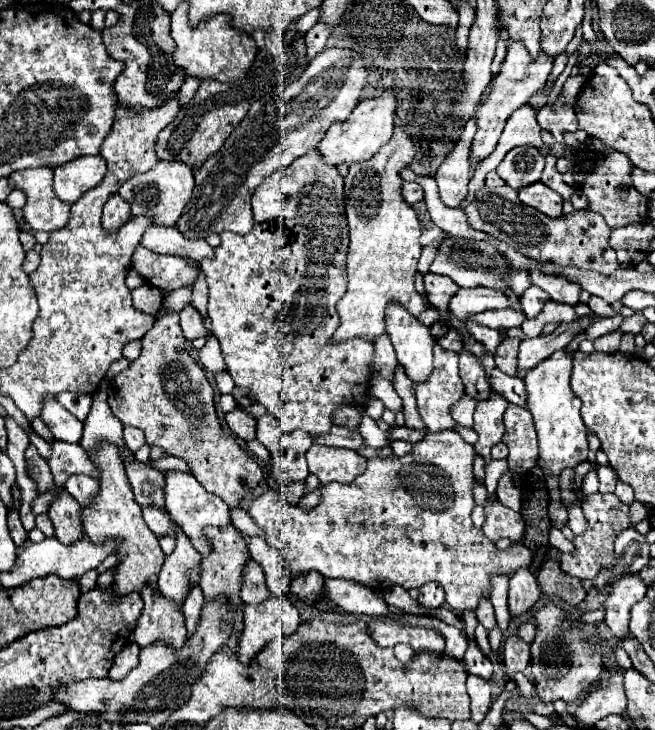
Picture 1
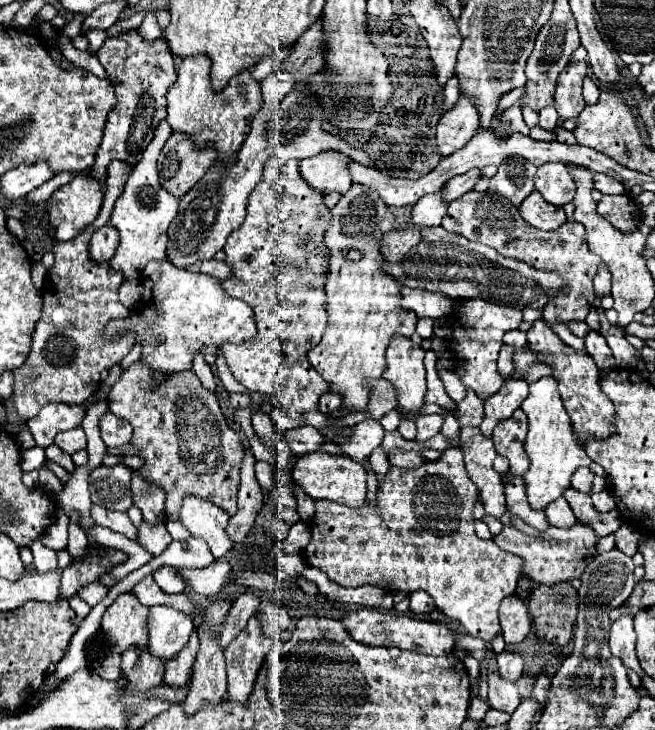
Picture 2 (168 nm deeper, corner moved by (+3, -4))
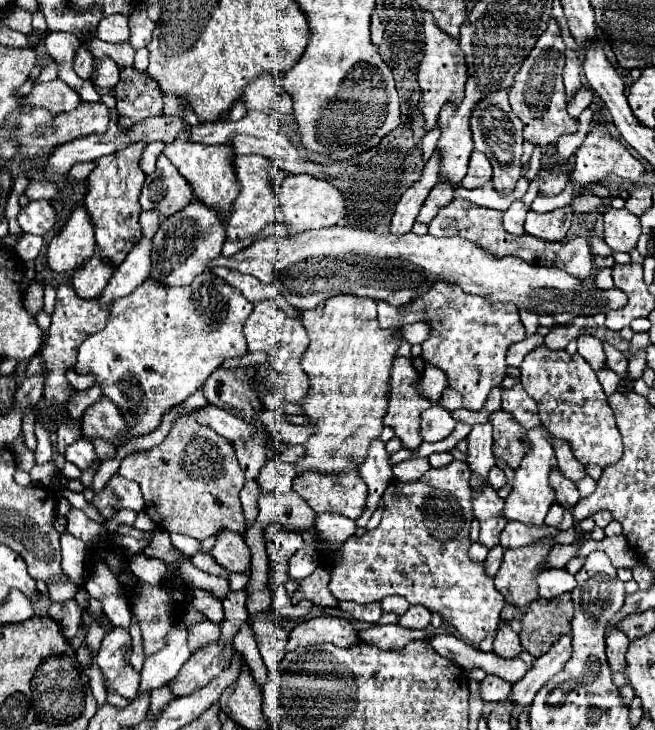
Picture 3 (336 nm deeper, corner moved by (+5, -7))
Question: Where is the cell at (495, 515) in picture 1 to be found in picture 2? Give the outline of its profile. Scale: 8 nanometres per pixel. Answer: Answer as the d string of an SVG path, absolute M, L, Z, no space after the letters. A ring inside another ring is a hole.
M575 522L571 528L549 528L543 532L543 538L527 536L519 532L515 526L503 526L499 536L493 536L493 542L501 546L501 550L513 552L523 558L523 574L533 578L537 584L559 584L571 578L581 578L581 572L585 572L585 566L599 554L597 542L599 536L589 524Z

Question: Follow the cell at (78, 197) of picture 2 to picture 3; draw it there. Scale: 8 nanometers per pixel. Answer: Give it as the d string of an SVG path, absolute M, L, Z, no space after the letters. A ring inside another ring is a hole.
M77 207L61 233L53 237L47 251L47 263L55 273L71 273L95 255L93 225L83 207Z

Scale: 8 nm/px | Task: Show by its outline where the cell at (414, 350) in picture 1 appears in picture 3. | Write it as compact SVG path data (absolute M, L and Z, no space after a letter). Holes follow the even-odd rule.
M397 357L391 369L391 387L389 387L389 395L387 395L387 413L383 417L383 425L391 427L395 431L395 437L401 439L403 447L409 451L419 449L421 445L421 435L419 435L419 415L429 409L429 401L419 397L419 381L421 375L413 369L411 361L405 357Z

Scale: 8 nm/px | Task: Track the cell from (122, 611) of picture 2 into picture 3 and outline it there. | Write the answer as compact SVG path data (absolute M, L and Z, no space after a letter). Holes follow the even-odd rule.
M113 627L113 631L103 637L97 659L93 659L93 663L97 663L99 671L103 673L105 689L119 693L127 701L135 699L139 689L139 673L123 659L129 647L129 633L121 627Z

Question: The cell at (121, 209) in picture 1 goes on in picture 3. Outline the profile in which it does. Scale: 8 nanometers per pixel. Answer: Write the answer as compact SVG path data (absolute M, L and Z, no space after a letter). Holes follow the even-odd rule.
M93 255L85 267L73 273L73 287L75 293L83 299L97 299L111 279L111 265L107 265L99 255Z

